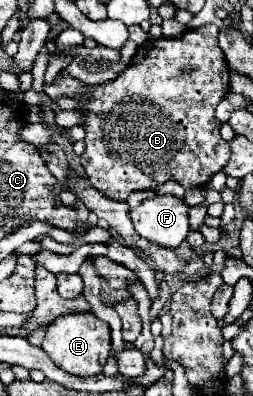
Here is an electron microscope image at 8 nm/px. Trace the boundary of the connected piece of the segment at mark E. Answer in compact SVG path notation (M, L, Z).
M93 313L61 315L47 325L41 349L63 371L79 377L93 377L103 371L103 365L111 355L111 331L109 331L109 325L97 319Z

